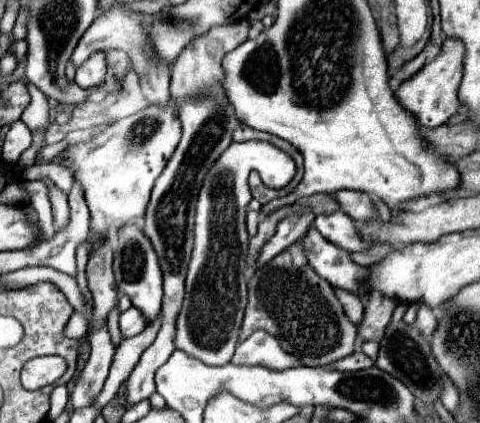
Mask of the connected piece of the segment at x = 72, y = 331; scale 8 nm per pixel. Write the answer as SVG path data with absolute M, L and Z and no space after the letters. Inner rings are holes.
M73 313L69 323L67 323L67 329L65 329L67 337L75 337L75 339L81 339L85 337L87 333L87 321L83 321L83 317L79 317L79 313Z

